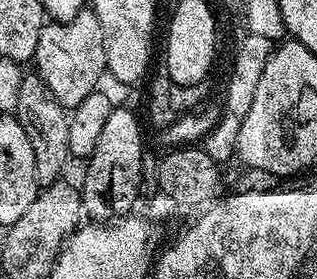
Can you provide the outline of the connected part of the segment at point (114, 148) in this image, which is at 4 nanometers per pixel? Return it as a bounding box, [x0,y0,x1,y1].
[80,106,141,222]

